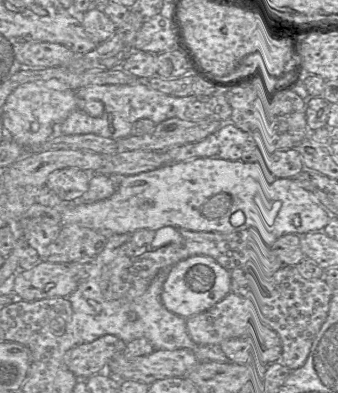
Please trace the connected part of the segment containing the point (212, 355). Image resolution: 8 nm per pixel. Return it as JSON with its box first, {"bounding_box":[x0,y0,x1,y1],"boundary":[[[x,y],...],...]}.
{"bounding_box":[67,234,235,363],"boundary":[[[131,234],[110,235],[104,250],[95,259],[91,274],[85,279],[80,280],[77,288],[67,297],[73,309],[72,323],[75,328],[75,343],[92,342],[104,335],[116,336],[125,343],[129,343],[140,338],[145,338],[153,345],[155,350],[172,351],[178,349],[188,349],[191,350],[201,361],[235,363],[234,361],[231,361],[225,353],[222,353],[219,348],[214,346],[201,346],[193,342],[187,333],[186,319],[168,311],[164,307],[160,301],[160,292],[164,282],[164,274],[161,279],[154,280],[144,294],[136,298],[134,301],[108,300],[104,297],[100,287],[100,278],[102,277],[107,265],[109,265],[113,250],[119,246],[121,247],[124,243],[130,240],[130,237]]]}

